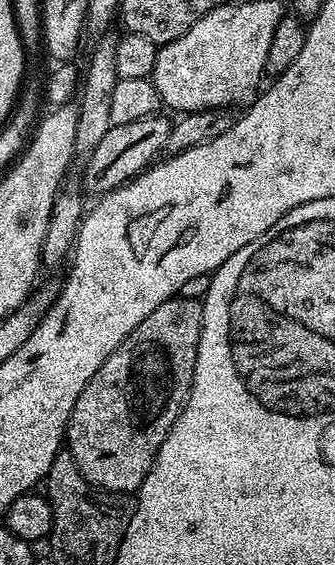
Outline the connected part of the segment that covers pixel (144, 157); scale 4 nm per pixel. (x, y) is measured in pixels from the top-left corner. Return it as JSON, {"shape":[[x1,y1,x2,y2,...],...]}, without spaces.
{"shape":[[156,113,141,121,129,121,129,125,112,125,109,133,105,133,105,137,101,137,99,144,86,156,82,190,92,191,95,197,102,197,135,178,139,172,146,171,160,156,159,150,162,152,166,148,171,124,170,118,166,119,163,113]]}

